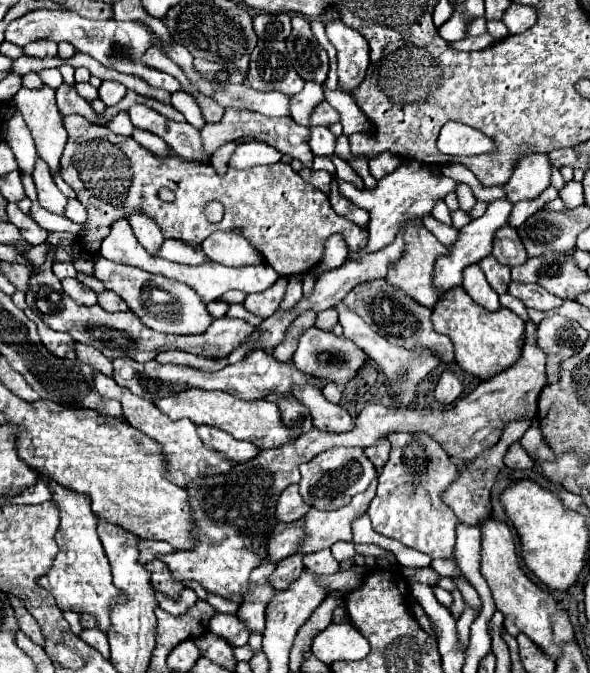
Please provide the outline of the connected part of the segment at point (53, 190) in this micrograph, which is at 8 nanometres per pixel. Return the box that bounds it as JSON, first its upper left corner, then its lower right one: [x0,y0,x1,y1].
[32,155,68,213]

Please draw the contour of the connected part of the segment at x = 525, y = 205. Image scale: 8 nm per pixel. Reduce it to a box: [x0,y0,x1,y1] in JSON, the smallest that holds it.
[509,185,558,227]

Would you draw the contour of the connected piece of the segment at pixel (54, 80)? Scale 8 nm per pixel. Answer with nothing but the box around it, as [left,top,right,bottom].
[38,69,62,89]

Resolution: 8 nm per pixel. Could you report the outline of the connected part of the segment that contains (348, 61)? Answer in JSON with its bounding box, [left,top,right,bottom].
[326,19,370,93]

